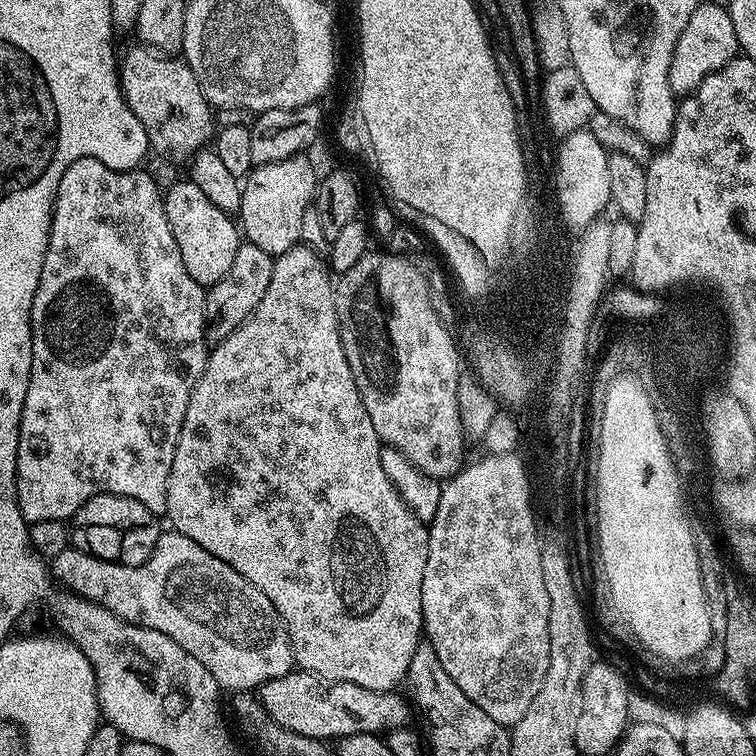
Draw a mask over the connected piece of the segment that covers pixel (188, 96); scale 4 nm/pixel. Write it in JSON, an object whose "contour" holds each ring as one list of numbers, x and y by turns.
{"contour":[[139,42,133,43,133,48,128,48,118,60,118,71,120,74,120,90,124,93,124,100,128,103,128,108,134,110,134,118,138,118,138,122,142,122,142,126,146,130,146,138,148,139,149,149,157,157,173,162,181,162,180,160,187,161,189,158,196,155,201,148,205,147,213,139,214,136,214,109,208,100,202,94,202,86,198,86,198,78,194,78,194,70,190,70,190,66,182,58,177,58,172,54,165,54,155,51]]}

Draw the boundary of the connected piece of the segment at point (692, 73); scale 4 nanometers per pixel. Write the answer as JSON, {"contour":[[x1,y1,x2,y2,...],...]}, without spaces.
{"contour":[[701,2,690,15,689,24,682,30,681,37,678,38,677,48,674,50,668,78,673,93,687,94,693,92,706,77,725,68,730,60,735,60,739,52,738,34,734,34,734,22,730,22,727,7,723,3,707,4,707,2]]}

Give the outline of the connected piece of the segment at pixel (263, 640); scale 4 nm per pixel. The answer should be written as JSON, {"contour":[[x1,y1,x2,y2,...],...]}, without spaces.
{"contour":[[175,530,161,531,158,542,146,558,138,566,117,564,114,560,103,560,69,546,62,554,51,557,50,572,53,577,69,592,86,598,90,602,100,604,114,615,132,624,140,624,144,628,158,630,158,634,166,634,166,638,174,638,186,654,194,654,210,674,220,683,221,689,232,688,233,693,259,690,266,682,274,678,282,678,293,671,292,643,288,637,288,627,274,610,274,602,258,590,238,570,226,566,222,558,214,558,210,550,202,550,198,542,190,542,181,532]]}

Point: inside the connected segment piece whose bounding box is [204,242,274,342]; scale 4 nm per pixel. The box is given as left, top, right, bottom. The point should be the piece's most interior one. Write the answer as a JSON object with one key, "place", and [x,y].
{"place":[227,303]}

